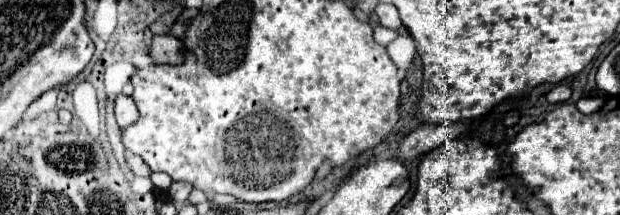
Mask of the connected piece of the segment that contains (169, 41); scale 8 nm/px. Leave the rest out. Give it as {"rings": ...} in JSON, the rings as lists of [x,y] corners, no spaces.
{"rings":[[[171,34],[155,36],[149,54],[155,64],[181,64],[185,58],[185,46]]]}

